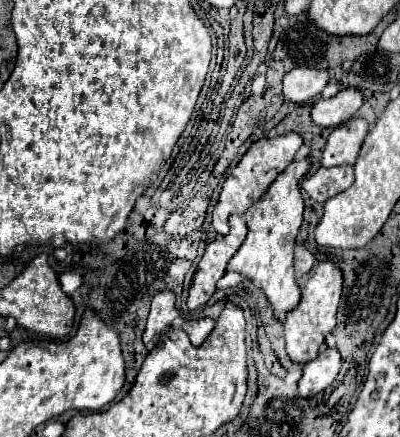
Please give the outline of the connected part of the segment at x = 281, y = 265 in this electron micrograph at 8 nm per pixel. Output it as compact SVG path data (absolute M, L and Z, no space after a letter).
M308 158L300 162L292 162L278 178L270 184L268 192L264 194L262 202L256 202L250 206L250 210L244 214L248 224L248 236L240 250L232 256L228 262L228 270L244 274L250 282L260 286L268 298L268 302L274 308L274 316L284 322L286 314L294 310L300 302L300 288L294 278L294 266L292 266L292 250L296 244L296 234L302 224L304 214L304 198L300 194L300 178L306 176L310 168Z

